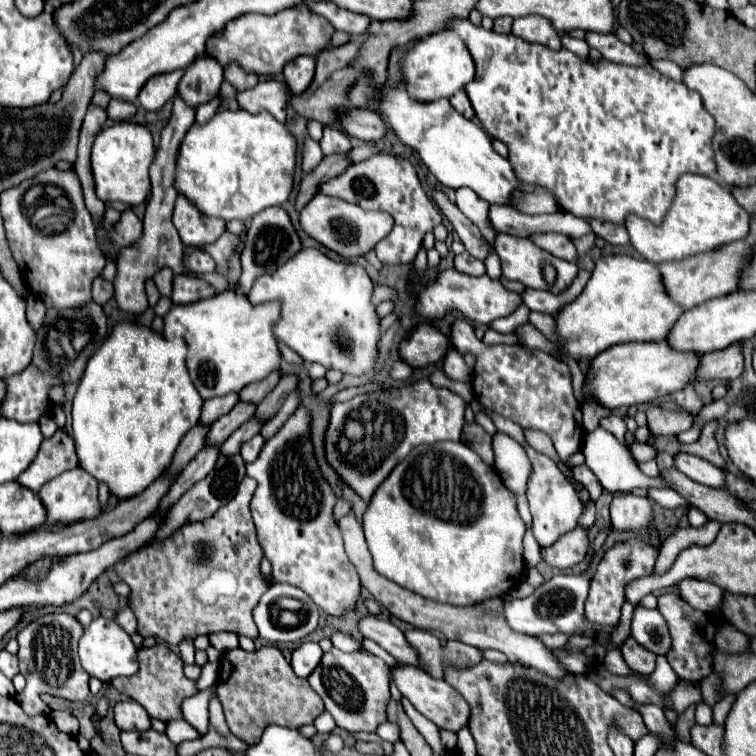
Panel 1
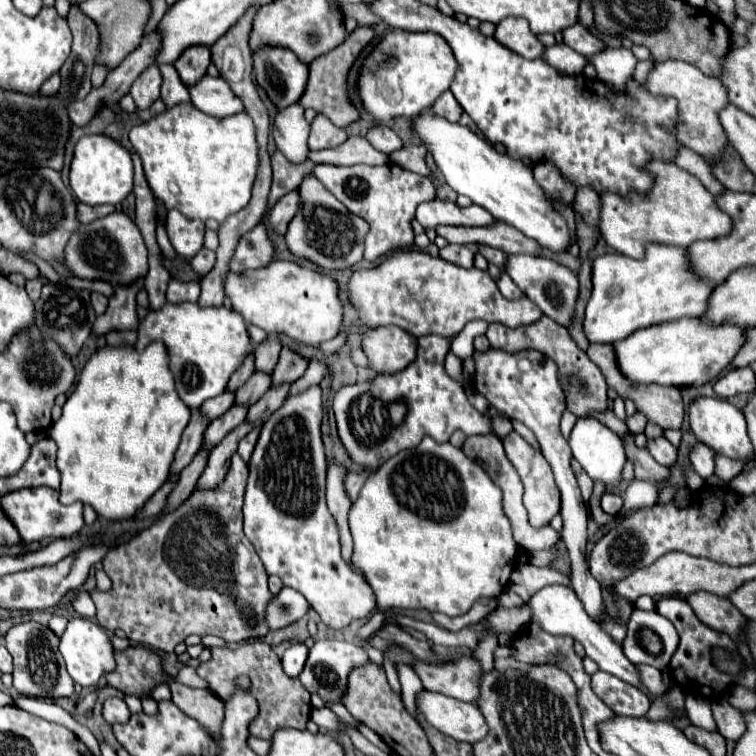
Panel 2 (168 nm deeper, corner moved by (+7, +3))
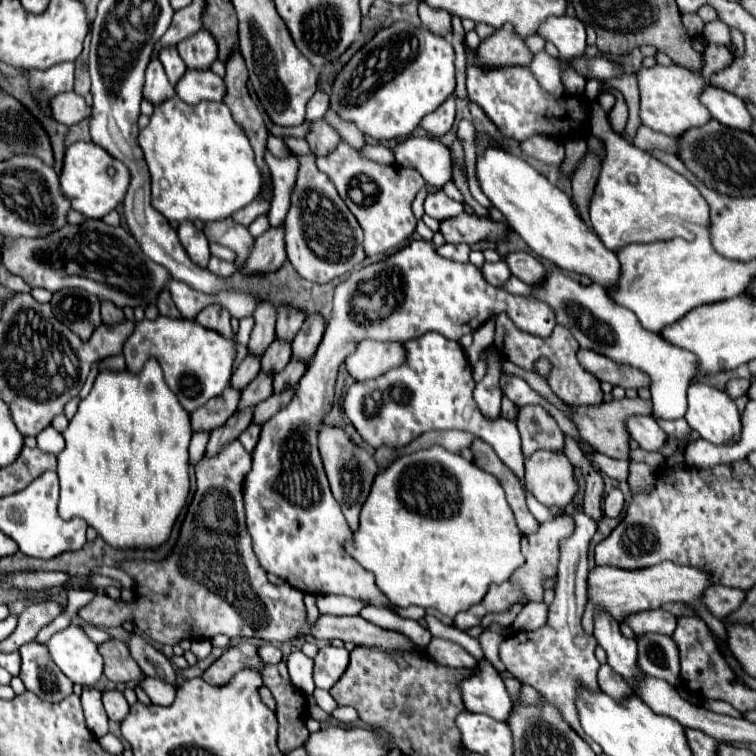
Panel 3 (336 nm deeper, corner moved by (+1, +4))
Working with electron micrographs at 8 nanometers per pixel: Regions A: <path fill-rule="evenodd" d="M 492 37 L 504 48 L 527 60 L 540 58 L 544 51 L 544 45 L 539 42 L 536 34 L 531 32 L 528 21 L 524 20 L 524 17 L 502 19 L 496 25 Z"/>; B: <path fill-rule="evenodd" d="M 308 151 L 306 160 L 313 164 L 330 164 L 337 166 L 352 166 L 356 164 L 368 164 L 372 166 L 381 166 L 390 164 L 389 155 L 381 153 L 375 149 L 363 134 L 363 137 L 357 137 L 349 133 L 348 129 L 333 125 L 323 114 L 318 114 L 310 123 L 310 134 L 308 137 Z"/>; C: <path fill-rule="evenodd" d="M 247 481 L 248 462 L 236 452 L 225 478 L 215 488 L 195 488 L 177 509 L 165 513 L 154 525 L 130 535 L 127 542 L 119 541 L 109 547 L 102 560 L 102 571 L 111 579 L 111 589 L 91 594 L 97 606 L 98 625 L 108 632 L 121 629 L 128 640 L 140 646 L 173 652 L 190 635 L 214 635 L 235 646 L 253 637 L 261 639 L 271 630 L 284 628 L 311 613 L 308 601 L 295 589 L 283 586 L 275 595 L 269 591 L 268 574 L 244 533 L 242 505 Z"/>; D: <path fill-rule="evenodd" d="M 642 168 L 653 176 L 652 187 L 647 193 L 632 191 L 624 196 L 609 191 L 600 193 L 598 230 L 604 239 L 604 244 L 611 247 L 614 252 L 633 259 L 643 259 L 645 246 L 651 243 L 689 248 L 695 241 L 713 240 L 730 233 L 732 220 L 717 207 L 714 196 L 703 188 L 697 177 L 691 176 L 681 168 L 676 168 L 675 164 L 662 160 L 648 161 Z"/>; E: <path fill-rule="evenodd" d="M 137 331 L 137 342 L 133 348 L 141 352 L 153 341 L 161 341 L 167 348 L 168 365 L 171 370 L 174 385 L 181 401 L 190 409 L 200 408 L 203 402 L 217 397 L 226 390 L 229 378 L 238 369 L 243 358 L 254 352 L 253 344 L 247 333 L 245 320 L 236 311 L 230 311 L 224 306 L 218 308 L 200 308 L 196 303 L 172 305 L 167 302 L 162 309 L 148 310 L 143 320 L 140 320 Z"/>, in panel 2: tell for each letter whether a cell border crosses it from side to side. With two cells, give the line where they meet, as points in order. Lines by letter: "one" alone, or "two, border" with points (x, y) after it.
A: one
B: two, border (349, 133), (335, 147), (310, 150)
C: two, border (274, 595), (266, 607), (265, 615), (265, 620), (270, 630)
D: one
E: one

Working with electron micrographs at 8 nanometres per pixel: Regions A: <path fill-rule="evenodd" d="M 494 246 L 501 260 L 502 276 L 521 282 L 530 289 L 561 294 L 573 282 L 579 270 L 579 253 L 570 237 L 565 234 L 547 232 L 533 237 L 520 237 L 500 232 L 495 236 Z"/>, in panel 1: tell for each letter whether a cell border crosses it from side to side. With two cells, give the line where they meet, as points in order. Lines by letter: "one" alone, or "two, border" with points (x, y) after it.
A: two, border (531, 237), (540, 247), (576, 264)

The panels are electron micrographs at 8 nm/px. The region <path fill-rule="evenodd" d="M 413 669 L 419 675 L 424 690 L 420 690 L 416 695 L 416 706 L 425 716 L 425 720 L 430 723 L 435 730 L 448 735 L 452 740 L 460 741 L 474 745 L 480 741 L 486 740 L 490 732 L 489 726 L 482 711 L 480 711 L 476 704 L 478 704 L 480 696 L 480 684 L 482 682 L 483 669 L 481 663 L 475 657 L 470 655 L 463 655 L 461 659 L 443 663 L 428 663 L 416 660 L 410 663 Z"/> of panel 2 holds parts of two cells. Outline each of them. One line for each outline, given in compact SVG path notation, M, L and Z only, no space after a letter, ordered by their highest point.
M472 654L441 664L418 660L410 664L419 675L424 690L442 693L467 704L478 704L484 671Z
M420 690L416 706L435 730L452 740L474 745L490 732L482 711L476 705L458 701L442 693Z

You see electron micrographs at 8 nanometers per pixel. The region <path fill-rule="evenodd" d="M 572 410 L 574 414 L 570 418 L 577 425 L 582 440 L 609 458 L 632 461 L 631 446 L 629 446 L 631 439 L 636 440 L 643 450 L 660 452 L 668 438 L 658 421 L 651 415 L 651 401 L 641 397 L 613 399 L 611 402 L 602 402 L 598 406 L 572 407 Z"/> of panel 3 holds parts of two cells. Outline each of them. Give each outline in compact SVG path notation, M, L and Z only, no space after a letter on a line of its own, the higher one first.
M641 397L613 399L611 402L602 402L598 406L572 407L574 414L571 415L571 421L577 425L582 440L588 442L594 450L616 458L617 460L632 461L631 446L629 441L631 435L627 430L627 420L632 416L648 415L652 413L652 403L650 400L644 400Z
M651 414L632 416L627 420L627 430L639 447L649 452L660 452L668 438L666 432Z

